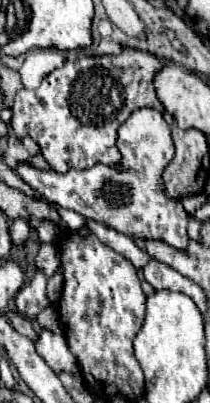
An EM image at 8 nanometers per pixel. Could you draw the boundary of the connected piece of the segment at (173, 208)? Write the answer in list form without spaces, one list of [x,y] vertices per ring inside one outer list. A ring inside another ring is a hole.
[[[140,108],[118,128],[116,146],[122,160],[112,166],[96,164],[88,170],[68,170],[66,174],[58,174],[54,170],[18,164],[16,174],[62,208],[70,208],[88,220],[106,224],[124,236],[138,240],[162,240],[174,250],[184,252],[190,242],[186,232],[188,212],[180,198],[170,198],[166,194],[162,182],[162,172],[174,156],[170,126],[160,112]]]

